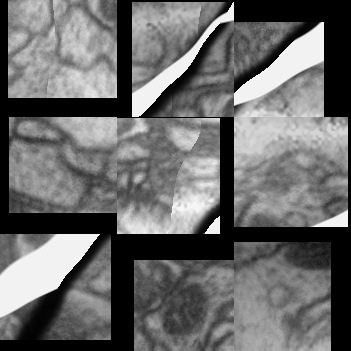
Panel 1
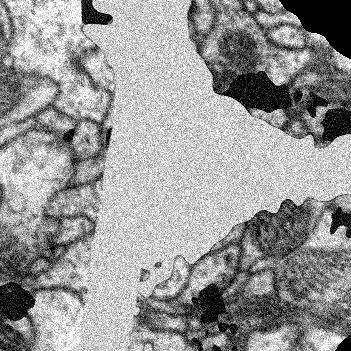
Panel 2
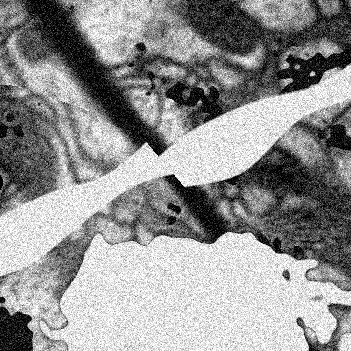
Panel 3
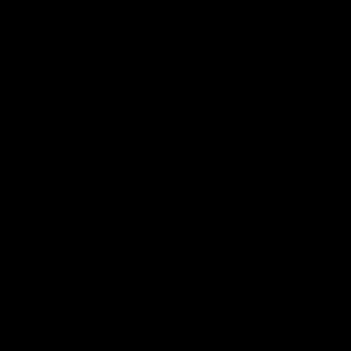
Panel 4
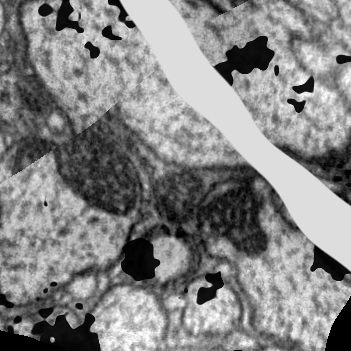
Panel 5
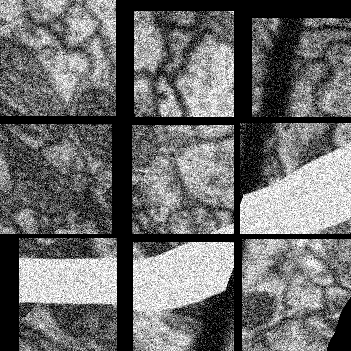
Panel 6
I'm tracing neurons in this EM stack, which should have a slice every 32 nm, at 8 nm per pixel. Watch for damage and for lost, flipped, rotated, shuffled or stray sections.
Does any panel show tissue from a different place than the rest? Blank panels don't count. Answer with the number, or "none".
5

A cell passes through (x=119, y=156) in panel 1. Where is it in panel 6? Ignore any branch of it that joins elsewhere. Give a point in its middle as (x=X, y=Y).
(x=24, y=217)

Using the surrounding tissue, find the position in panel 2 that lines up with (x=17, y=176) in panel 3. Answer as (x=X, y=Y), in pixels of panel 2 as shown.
(x=2, y=71)

